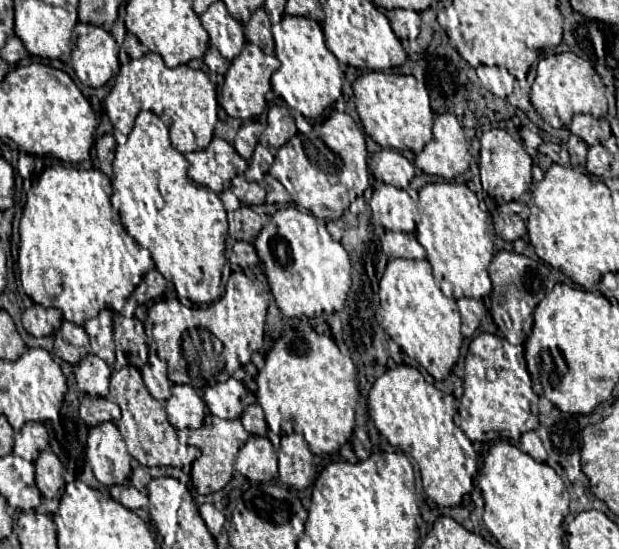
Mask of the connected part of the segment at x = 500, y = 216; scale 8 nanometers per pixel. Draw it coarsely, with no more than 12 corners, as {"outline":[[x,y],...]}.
{"outline":[[514,200],[494,212],[494,230],[504,240],[526,236],[526,204]]}

